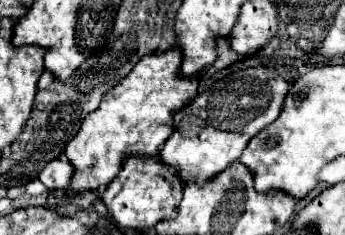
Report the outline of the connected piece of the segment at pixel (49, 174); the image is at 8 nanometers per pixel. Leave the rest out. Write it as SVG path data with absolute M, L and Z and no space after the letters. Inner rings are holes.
M58 157L54 161L50 161L38 175L38 179L46 185L46 189L50 191L58 191L58 189L66 189L68 183L70 183L70 177L72 177L72 165L64 159L64 157Z

